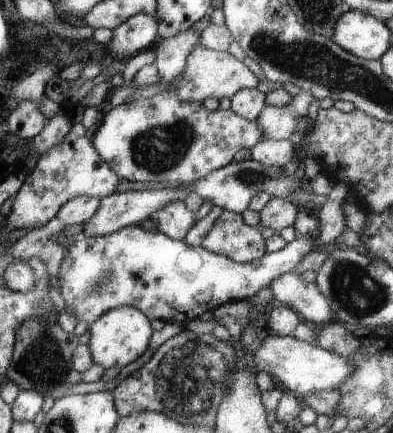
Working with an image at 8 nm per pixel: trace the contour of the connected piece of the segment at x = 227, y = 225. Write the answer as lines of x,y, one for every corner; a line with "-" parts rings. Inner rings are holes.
222,211
201,246
241,264
253,263
267,254
260,230
245,224
240,213

